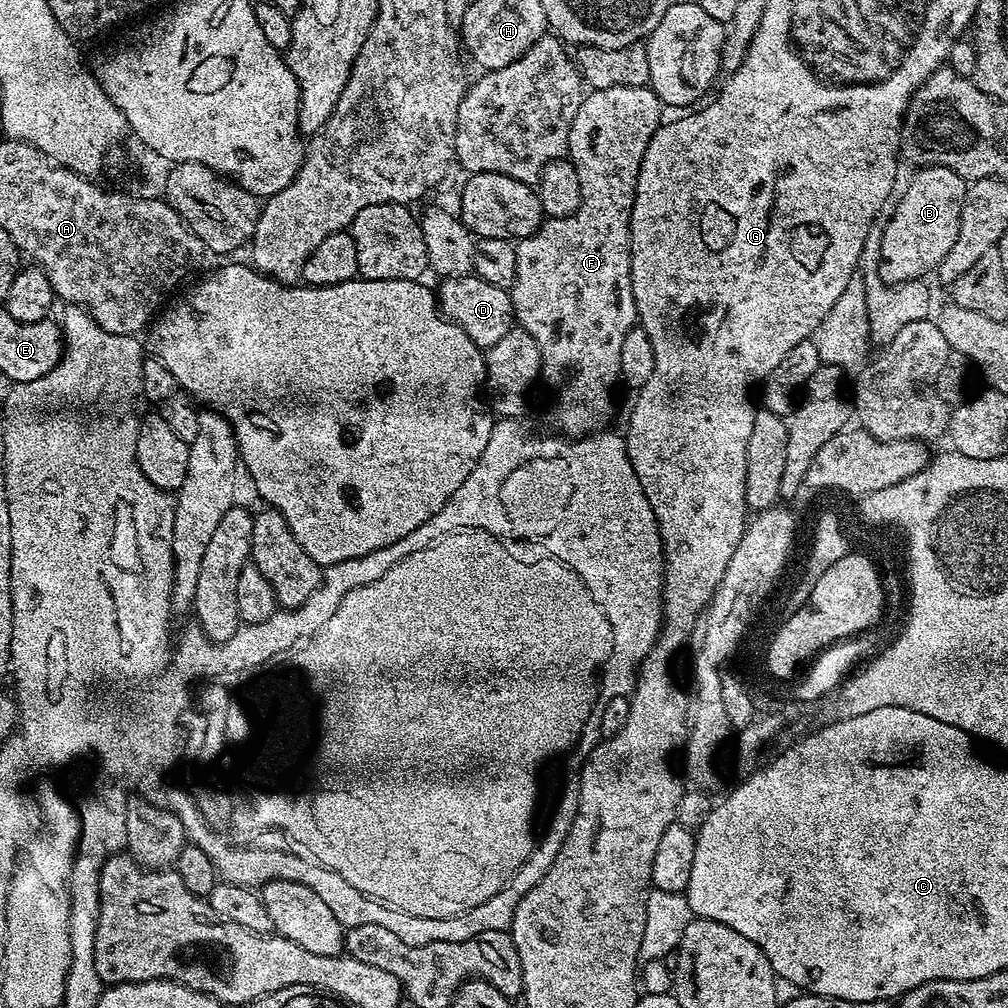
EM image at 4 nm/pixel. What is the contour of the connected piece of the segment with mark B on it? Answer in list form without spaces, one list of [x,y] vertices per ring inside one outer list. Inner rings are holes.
[[[934,166],[922,168],[914,174],[914,180],[907,187],[906,194],[895,201],[892,217],[883,221],[881,234],[881,257],[878,258],[878,274],[882,282],[888,285],[908,283],[911,280],[925,279],[926,274],[935,273],[936,267],[946,258],[950,246],[958,238],[958,222],[962,222],[962,202],[968,193],[968,184],[954,170]]]

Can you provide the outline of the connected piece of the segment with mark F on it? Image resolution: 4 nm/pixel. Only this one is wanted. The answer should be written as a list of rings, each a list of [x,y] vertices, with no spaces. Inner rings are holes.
[[[612,86],[610,90],[592,90],[585,95],[584,101],[578,106],[578,114],[574,114],[574,122],[570,126],[567,159],[577,171],[581,186],[581,204],[575,213],[568,217],[545,219],[532,236],[516,244],[517,270],[516,281],[511,286],[512,314],[515,323],[526,330],[538,344],[540,351],[540,374],[543,383],[548,383],[556,391],[556,401],[552,404],[552,420],[559,431],[568,438],[583,438],[599,433],[605,427],[608,415],[612,412],[612,404],[608,401],[608,391],[612,383],[620,380],[620,363],[622,362],[622,338],[632,328],[637,327],[636,303],[632,293],[632,243],[630,242],[630,218],[632,217],[632,199],[638,186],[642,158],[646,154],[646,146],[650,146],[650,138],[660,129],[662,105],[660,99],[649,86]]]

